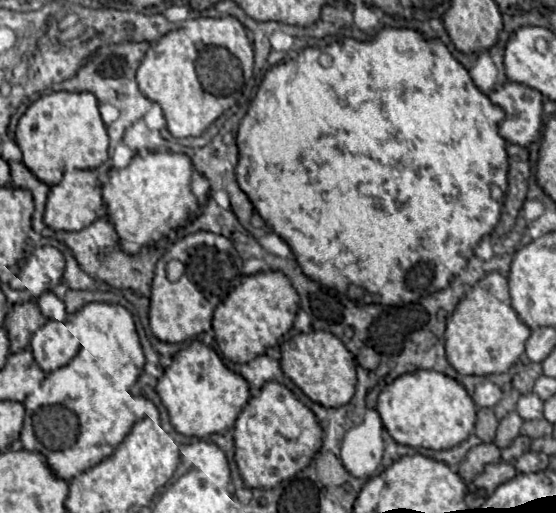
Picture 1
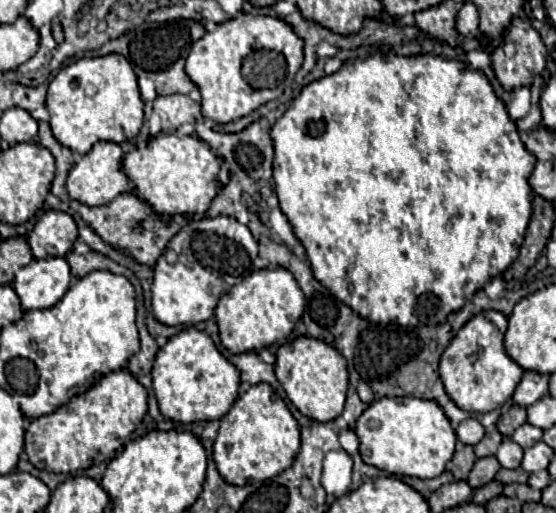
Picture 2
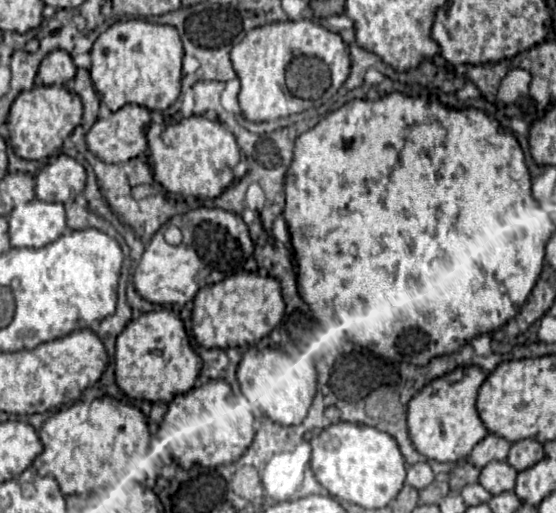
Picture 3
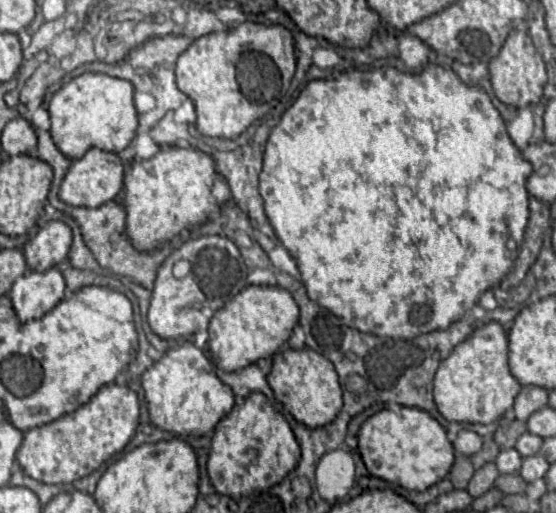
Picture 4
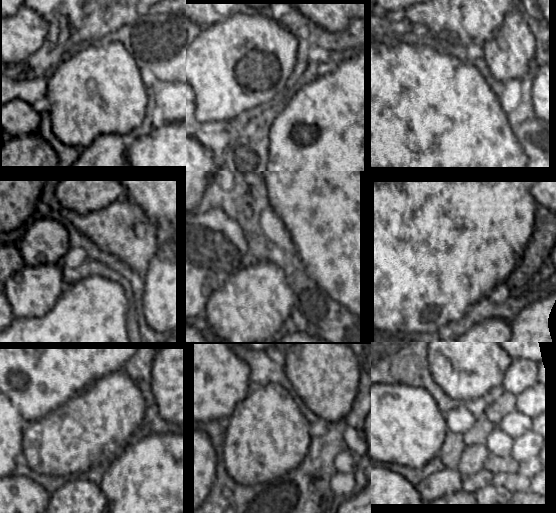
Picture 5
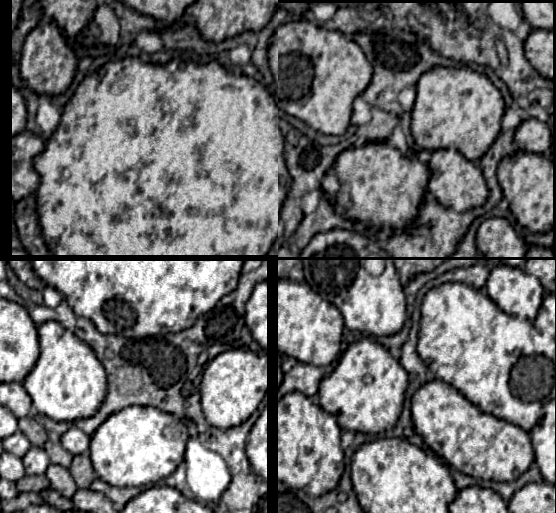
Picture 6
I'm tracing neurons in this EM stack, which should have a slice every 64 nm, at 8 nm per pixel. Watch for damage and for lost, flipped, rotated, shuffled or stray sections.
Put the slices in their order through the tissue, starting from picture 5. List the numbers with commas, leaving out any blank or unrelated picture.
5, 2, 3, 6, 1, 4

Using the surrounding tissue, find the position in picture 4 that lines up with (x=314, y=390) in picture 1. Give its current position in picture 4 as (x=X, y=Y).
(x=298, y=406)

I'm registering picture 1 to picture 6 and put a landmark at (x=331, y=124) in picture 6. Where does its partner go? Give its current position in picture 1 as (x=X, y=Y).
(x=188, y=123)

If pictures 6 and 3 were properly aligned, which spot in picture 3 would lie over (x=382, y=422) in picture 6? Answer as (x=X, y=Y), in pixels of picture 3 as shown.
(x=127, y=388)

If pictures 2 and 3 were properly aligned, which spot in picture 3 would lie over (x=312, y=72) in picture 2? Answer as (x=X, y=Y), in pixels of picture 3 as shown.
(x=355, y=91)

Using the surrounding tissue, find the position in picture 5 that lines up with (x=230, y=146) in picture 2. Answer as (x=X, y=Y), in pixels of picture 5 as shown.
(x=222, y=149)

